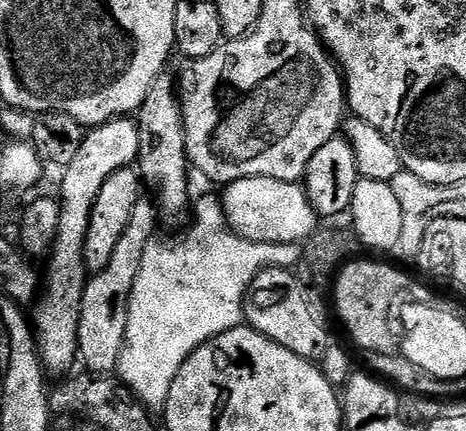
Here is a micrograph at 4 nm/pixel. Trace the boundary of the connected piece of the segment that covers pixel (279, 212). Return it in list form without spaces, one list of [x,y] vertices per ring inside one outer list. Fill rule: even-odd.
[[[243,177],[224,188],[222,206],[225,209],[225,221],[229,230],[241,239],[252,243],[296,243],[304,244],[318,230],[319,216],[311,205],[304,186],[301,183],[275,181],[271,177]]]

